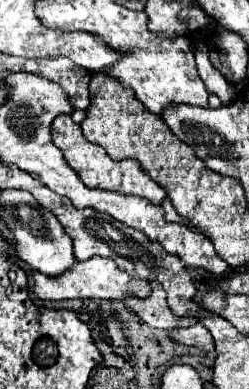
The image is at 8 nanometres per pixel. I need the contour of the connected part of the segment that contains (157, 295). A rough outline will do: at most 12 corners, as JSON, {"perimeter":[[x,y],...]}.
{"perimeter":[[150,283],[150,297],[124,297],[150,327],[192,327],[198,319],[176,317],[160,283]]}

